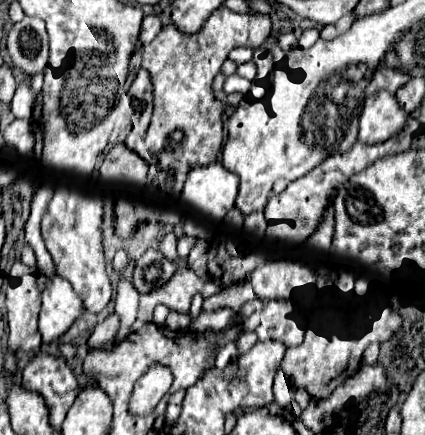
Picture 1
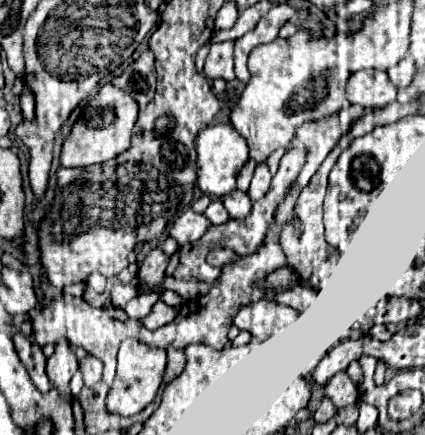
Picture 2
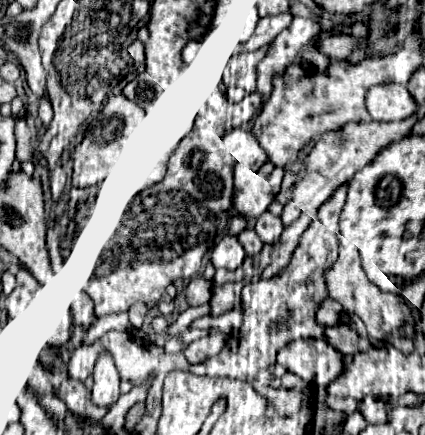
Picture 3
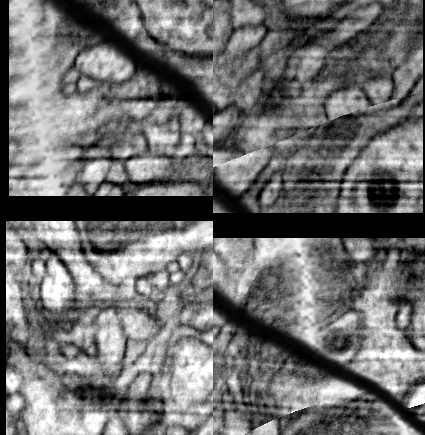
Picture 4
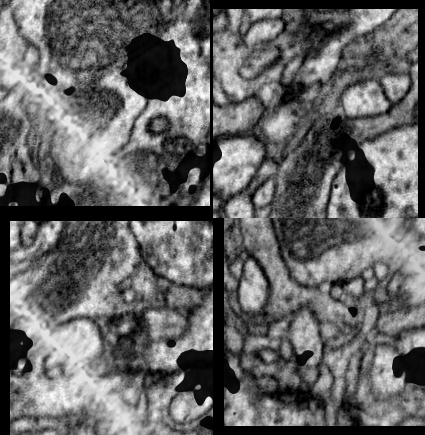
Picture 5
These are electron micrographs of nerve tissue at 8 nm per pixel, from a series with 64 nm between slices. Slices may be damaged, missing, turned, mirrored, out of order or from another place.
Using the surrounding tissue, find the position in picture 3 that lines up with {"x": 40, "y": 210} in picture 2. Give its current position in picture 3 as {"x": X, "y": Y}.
{"x": 59, "y": 230}

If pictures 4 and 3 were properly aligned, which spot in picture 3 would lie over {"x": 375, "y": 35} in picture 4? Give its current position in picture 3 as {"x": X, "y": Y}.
{"x": 413, "y": 30}

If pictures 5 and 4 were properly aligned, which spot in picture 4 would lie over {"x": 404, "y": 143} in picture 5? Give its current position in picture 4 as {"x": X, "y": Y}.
{"x": 416, "y": 134}

